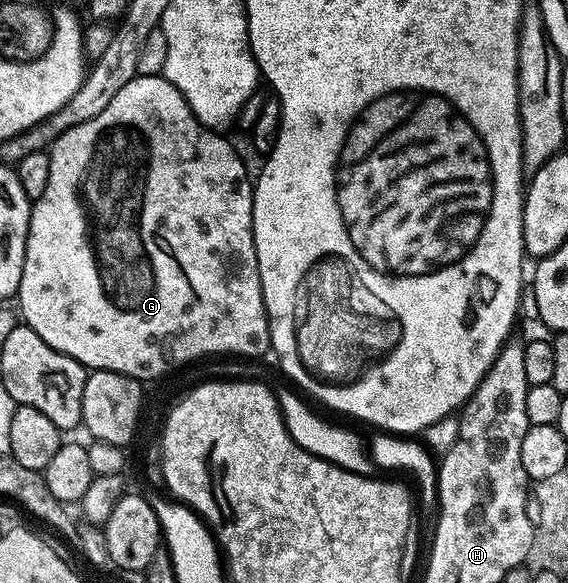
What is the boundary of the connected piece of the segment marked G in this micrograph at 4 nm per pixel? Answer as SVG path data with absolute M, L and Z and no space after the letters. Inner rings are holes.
M164 75L155 76L134 76L131 82L127 82L127 86L123 86L123 90L119 90L119 94L115 94L115 98L111 98L111 103L100 112L95 114L95 118L87 118L87 122L79 122L79 126L71 126L71 130L64 132L58 140L53 141L48 149L51 158L51 174L47 178L47 190L43 190L43 198L32 201L29 210L29 229L27 230L27 250L23 258L23 282L19 282L19 290L17 291L16 303L21 303L19 307L19 316L24 323L28 324L31 330L35 330L35 334L39 334L39 338L43 338L43 342L47 342L47 346L51 346L55 350L59 350L63 354L67 354L71 358L75 358L86 369L100 370L102 372L118 372L124 376L130 376L131 379L138 382L145 382L145 372L141 369L144 364L149 364L149 368L157 368L157 364L161 364L161 360L182 360L184 365L188 365L193 360L197 360L200 356L213 356L216 352L238 352L238 357L247 358L245 356L261 356L265 351L270 351L271 341L269 338L269 317L267 315L267 306L263 302L263 294L261 293L261 279L259 278L259 266L257 265L257 255L255 254L255 238L253 237L253 185L251 172L245 169L245 164L241 161L239 153L233 149L233 144L229 140L224 140L220 131L212 128L206 128L195 118L195 114L191 110L191 106L187 106L187 102L183 98L183 94L179 94L179 90L175 90L175 86L171 86L171 82L165 79ZM143 344L149 344L149 360L145 360L143 354Z

